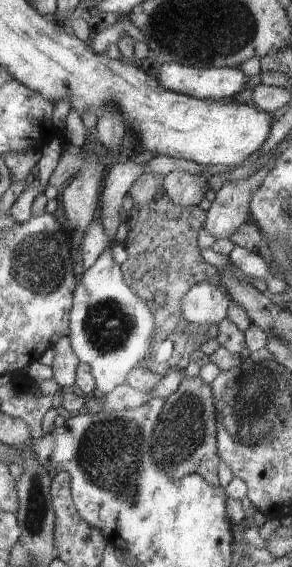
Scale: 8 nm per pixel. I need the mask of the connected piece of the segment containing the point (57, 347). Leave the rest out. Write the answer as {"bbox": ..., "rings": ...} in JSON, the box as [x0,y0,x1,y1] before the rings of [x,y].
{"bbox":[51,336,79,387],"rings":[[[61,336],[52,346],[54,359],[51,365],[53,378],[62,387],[69,387],[75,383],[76,369],[79,358],[72,350],[69,338]]]}

